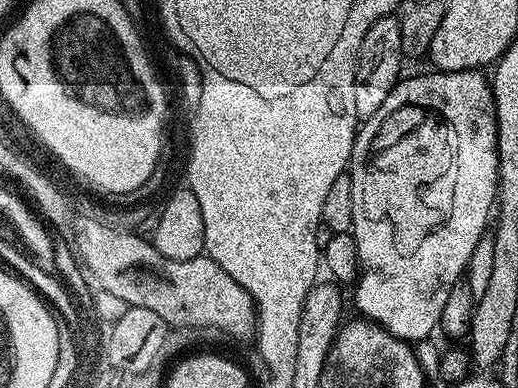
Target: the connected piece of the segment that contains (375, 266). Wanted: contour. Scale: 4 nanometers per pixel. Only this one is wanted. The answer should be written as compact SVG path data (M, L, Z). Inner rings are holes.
M467 69L457 73L427 72L420 73L417 77L405 76L397 81L390 95L386 95L386 103L382 103L382 107L378 107L378 111L374 111L374 115L367 117L359 126L350 162L350 176L354 187L354 223L351 234L356 241L360 260L360 274L354 285L356 309L360 312L357 314L371 321L373 325L381 325L386 331L390 331L390 335L409 343L426 340L433 336L432 332L437 332L447 296L450 295L456 281L465 276L470 255L474 255L474 247L478 247L478 239L489 228L490 218L496 205L498 183L496 108L489 78L485 74L483 77L480 69Z

